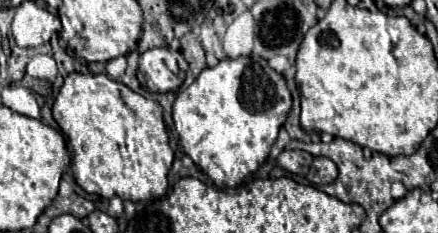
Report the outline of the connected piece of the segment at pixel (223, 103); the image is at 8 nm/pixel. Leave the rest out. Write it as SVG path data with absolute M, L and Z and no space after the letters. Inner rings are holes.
M238 57L222 59L216 67L206 67L190 87L178 93L172 117L182 151L218 189L230 189L240 185L266 161L290 107L292 97L286 81L266 59Z

